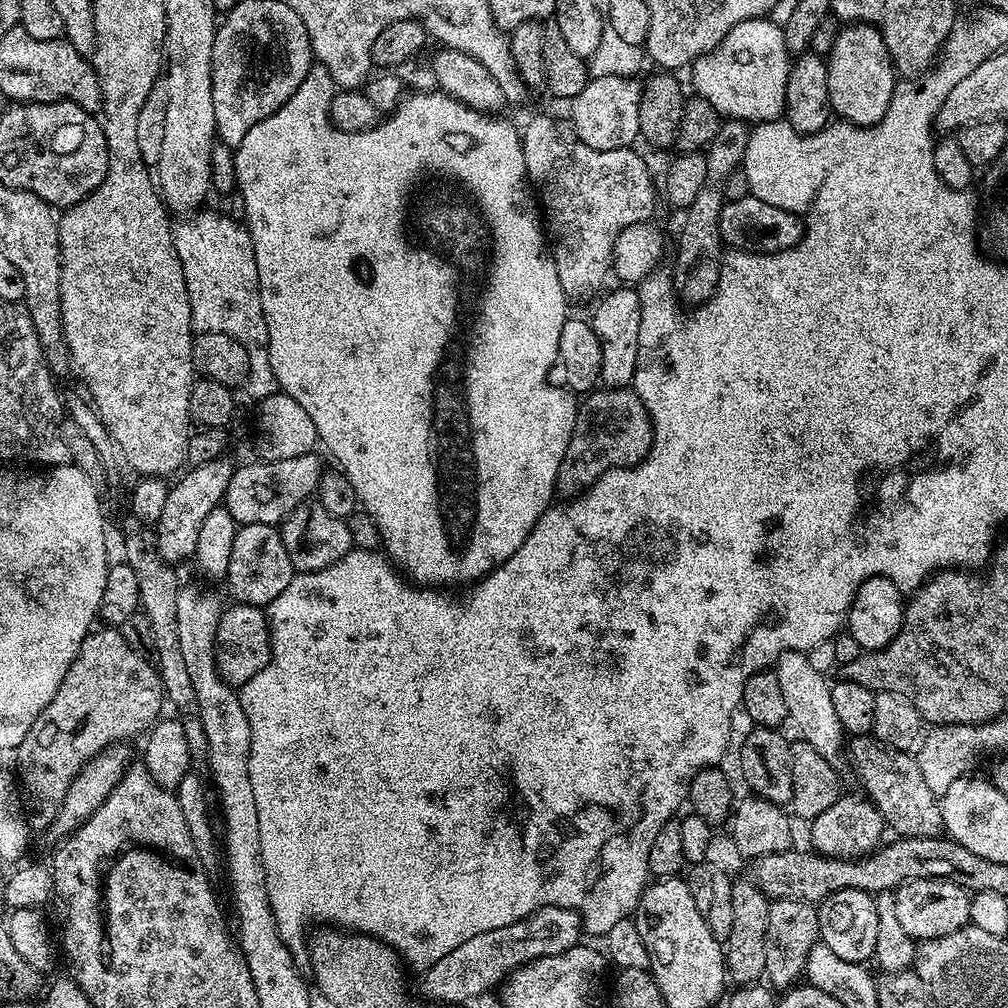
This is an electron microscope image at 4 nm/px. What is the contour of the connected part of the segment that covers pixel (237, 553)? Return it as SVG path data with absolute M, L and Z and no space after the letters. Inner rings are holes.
M242 524L237 527L226 575L233 601L264 608L274 602L274 598L278 598L286 586L290 586L293 575L290 554L286 554L279 527L271 524Z

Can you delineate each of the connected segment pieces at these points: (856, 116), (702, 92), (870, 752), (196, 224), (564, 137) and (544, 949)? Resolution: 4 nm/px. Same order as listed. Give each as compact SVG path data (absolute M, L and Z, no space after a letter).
M848 24L836 36L832 44L832 53L827 53L828 81L830 82L830 102L833 113L837 117L848 120L849 125L859 128L870 128L886 114L886 106L890 106L890 98L898 83L896 67L892 65L890 50L882 38L882 34L872 24Z
M761 18L734 26L714 50L692 61L690 73L695 95L705 99L720 118L757 124L777 120L785 113L789 67L783 27L773 19Z
M871 734L851 737L850 752L851 748L856 772L868 790L867 797L882 814L885 825L896 831L897 837L934 838L944 832L940 801L934 790L926 786L926 778L922 778L922 770L918 770L912 752L892 748Z
M199 211L191 219L184 218L181 224L177 223L172 230L172 241L176 247L178 258L182 262L182 274L188 291L192 327L197 333L225 332L235 340L241 340L248 348L250 358L250 389L256 395L257 401L278 392L278 385L274 378L274 370L270 370L268 357L268 331L262 314L260 301L260 283L258 282L258 262L254 258L252 236L247 227L239 219L231 220L228 216L219 216L216 212Z
M536 116L529 122L525 128L522 128L520 144L524 148L524 161L526 162L526 170L531 187L534 189L535 195L538 197L539 207L542 209L543 219L546 221L546 232L550 237L550 251L554 262L558 266L558 282L562 282L562 290L569 301L576 302L583 296L588 296L591 292L599 293L605 287L604 279L609 278L613 271L612 256L615 250L617 237L622 234L622 230L626 230L628 226L635 224L643 224L651 221L652 211L656 208L656 196L658 200L658 188L652 185L652 176L648 173L648 168L644 165L642 157L632 148L623 148L622 150L594 150L590 146L586 146L578 139L576 133L572 130L571 123L564 122L559 124L556 120L551 120L548 116Z
M546 906L532 912L510 926L498 926L498 930L486 930L486 934L474 934L462 946L454 946L446 958L438 958L423 973L424 992L444 1004L464 1004L483 992L488 992L511 976L515 968L543 956L553 956L573 951L582 937L580 915L572 908Z

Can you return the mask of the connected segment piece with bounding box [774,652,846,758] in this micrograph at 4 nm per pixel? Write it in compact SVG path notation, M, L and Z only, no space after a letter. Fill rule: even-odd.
M783 652L774 665L778 678L778 686L782 686L782 698L786 701L786 710L791 723L796 723L799 739L805 740L818 754L832 758L835 752L845 751L846 733L842 722L838 722L838 714L834 714L834 698L832 684L825 673L814 670L810 666L807 655L802 652Z

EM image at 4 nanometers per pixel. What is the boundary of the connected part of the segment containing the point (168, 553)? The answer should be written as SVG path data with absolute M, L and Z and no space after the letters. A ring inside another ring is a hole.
M222 455L214 458L214 462L202 462L189 467L175 481L177 484L173 483L169 487L166 506L162 509L162 518L154 521L158 552L162 554L162 558L168 565L180 566L183 560L191 561L193 559L202 522L212 510L223 505L224 495L230 486L234 464L231 464L228 459L227 455Z

